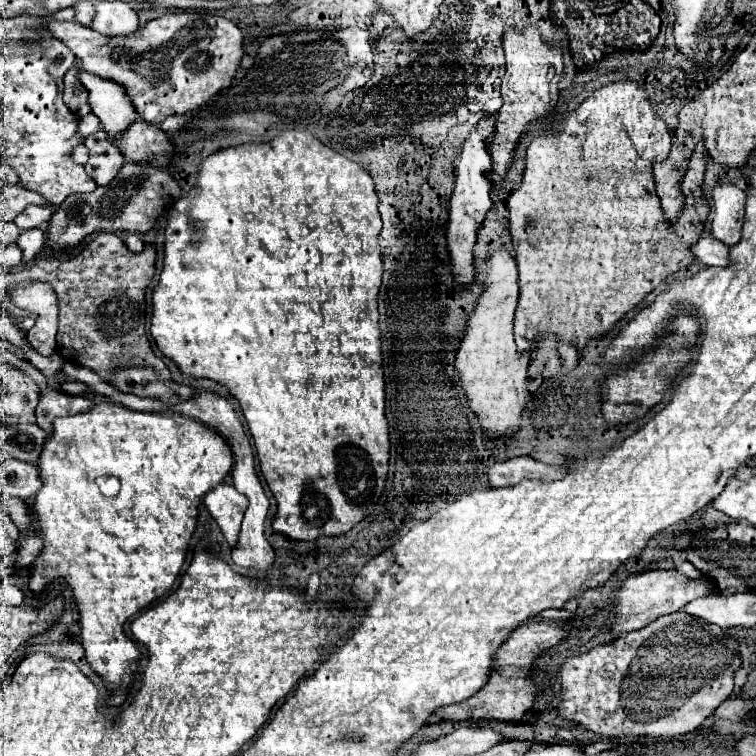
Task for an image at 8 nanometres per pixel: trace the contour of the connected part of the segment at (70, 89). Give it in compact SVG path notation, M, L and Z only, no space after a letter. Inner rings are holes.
M75 64L67 74L65 74L65 92L63 92L63 102L77 114L85 116L91 112L89 102L87 102L87 90L83 90L83 84L77 82L79 74L79 64Z

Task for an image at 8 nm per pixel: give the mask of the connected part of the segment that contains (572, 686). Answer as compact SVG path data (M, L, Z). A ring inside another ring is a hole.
M675 612L657 618L639 632L629 632L611 644L597 646L587 654L567 660L559 670L559 682L563 684L563 702L559 706L559 714L567 720L575 720L591 732L603 734L605 738L679 736L695 732L719 708L719 704L733 694L733 678L741 666L743 660L739 640L735 640L727 630L697 618L687 620L685 612Z

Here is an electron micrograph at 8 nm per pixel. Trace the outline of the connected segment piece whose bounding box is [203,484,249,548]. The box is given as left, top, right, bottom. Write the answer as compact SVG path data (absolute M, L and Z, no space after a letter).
M219 484L215 490L205 494L203 502L209 508L211 516L215 518L215 522L219 524L229 546L235 548L239 540L241 520L249 504L247 496L239 494L231 484Z

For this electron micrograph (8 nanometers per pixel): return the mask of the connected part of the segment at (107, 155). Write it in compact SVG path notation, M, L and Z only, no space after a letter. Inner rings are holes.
M99 130L85 138L85 146L89 148L89 160L85 164L85 172L95 180L97 186L107 186L125 164L125 156L119 148L109 140L105 130Z

